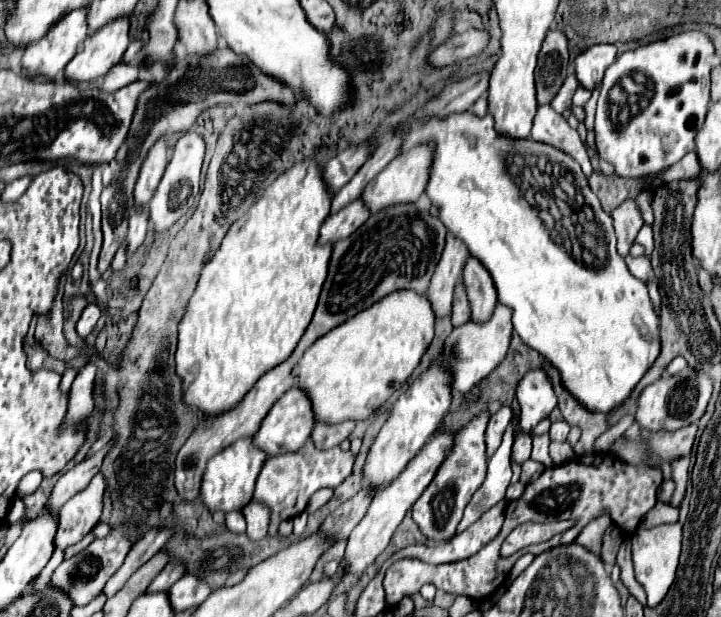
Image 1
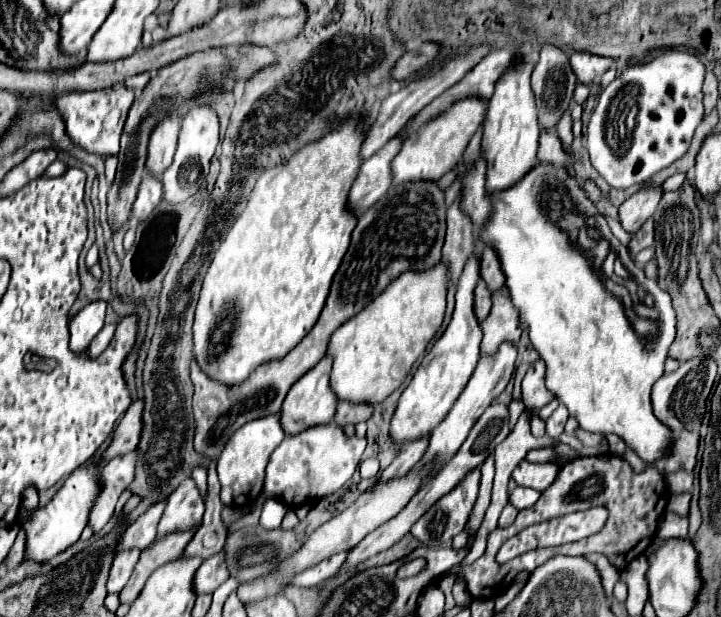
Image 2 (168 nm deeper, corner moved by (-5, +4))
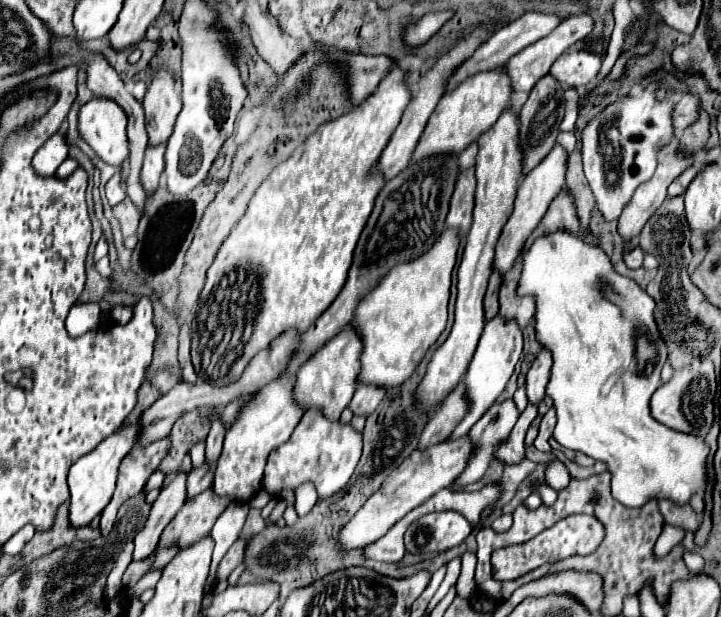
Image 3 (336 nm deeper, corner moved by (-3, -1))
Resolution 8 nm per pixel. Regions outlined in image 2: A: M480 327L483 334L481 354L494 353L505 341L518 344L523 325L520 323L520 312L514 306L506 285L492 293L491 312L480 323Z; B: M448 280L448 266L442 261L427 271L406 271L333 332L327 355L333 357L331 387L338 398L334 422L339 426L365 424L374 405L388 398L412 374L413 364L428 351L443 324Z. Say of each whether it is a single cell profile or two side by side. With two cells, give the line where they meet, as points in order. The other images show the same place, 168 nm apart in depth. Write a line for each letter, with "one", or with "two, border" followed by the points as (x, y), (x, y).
A: one
B: two, border (338, 400), (365, 401), (374, 404)

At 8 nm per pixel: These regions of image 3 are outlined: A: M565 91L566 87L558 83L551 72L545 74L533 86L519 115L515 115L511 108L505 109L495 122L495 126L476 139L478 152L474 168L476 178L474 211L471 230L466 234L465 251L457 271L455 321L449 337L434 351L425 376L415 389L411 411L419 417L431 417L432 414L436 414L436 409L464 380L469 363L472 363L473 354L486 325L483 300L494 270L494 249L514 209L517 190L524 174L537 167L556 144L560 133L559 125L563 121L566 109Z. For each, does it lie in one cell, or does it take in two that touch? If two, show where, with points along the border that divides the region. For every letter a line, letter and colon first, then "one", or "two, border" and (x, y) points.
A: two, border (518, 115), (518, 137), (523, 154), (522, 171), (524, 173)

